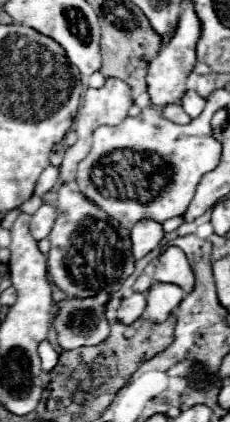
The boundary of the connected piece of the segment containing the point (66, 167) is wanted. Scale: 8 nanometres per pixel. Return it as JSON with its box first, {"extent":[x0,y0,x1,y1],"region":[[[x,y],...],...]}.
{"extent":[59,77,133,183],"region":[[[109,77],[105,79],[105,85],[99,87],[99,89],[87,89],[83,93],[83,99],[81,99],[81,105],[77,109],[77,115],[75,115],[75,131],[79,135],[77,143],[67,147],[65,151],[65,157],[63,157],[63,163],[59,167],[59,173],[61,173],[61,181],[67,183],[67,181],[73,181],[75,179],[75,173],[77,173],[77,165],[87,157],[89,149],[91,149],[91,135],[93,131],[103,125],[103,123],[115,123],[119,125],[125,117],[127,117],[127,111],[131,107],[133,99],[131,99],[131,89],[129,85],[125,85],[125,81],[121,79],[115,79],[115,77]]]}

